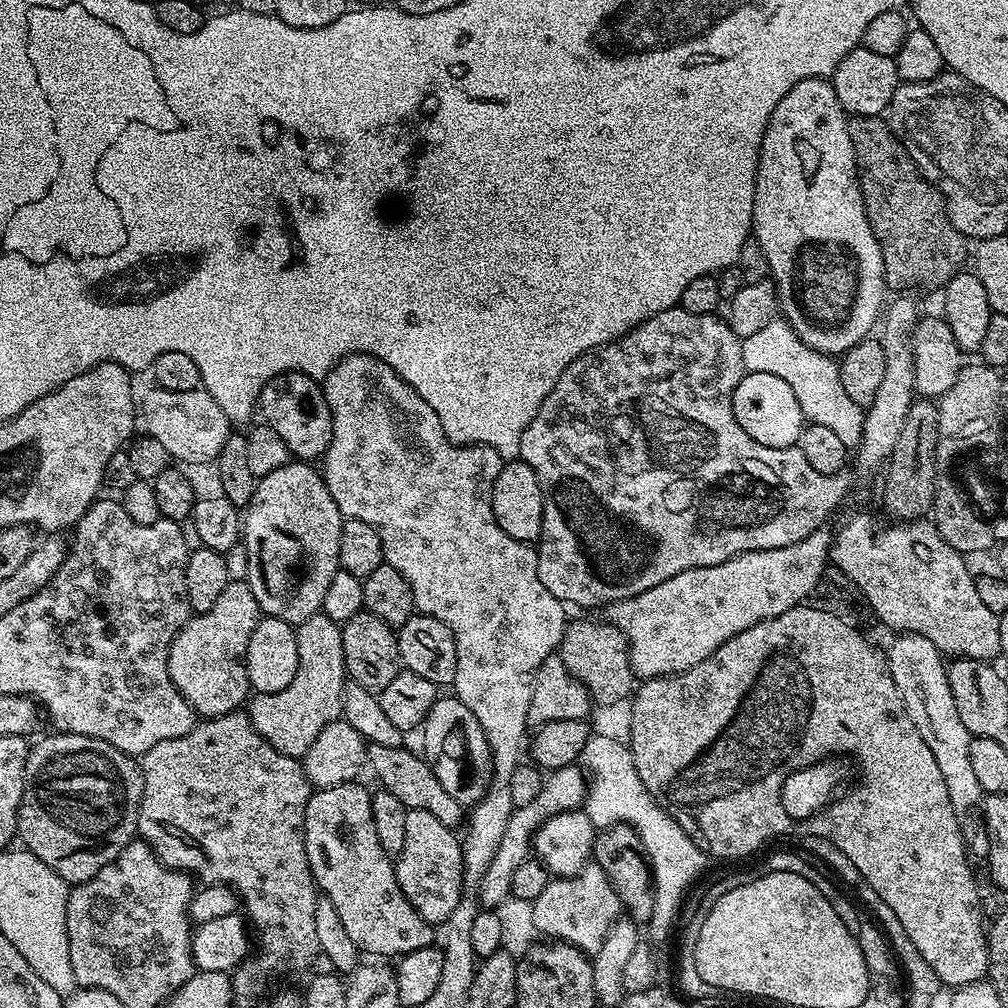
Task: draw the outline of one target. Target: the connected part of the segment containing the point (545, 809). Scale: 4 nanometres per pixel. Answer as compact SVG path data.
M568 764L564 768L555 769L545 779L538 798L533 798L527 806L513 807L506 824L506 834L502 836L502 842L498 848L498 854L494 856L494 862L490 862L490 870L486 870L478 889L479 903L485 909L499 909L501 907L499 904L512 896L514 870L518 870L518 866L522 866L522 862L529 859L534 848L536 832L552 817L563 812L577 811L585 803L588 785L589 781L585 773L576 764Z

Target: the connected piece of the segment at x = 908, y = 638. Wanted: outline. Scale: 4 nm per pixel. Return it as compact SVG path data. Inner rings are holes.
M905 632L895 638L897 640L886 648L894 686L898 686L900 697L904 699L910 722L918 726L922 742L930 746L930 754L934 754L934 762L938 762L938 770L942 770L946 790L950 790L950 806L954 806L957 816L967 818L975 808L977 811L981 807L986 793L982 786L978 786L978 778L970 763L972 736L966 726L962 726L962 718L958 718L958 706L954 706L954 694L950 694L945 657L930 638L922 638L913 632Z

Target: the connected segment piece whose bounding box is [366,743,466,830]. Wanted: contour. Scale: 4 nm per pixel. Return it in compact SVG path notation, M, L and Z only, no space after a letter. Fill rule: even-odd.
M369 743L366 748L366 764L376 775L376 780L381 789L390 794L395 794L406 807L414 810L426 810L426 814L434 814L442 826L456 830L465 823L466 808L459 804L450 795L449 791L438 782L438 774L434 774L432 765L424 759L423 755L407 752L407 747L382 746Z

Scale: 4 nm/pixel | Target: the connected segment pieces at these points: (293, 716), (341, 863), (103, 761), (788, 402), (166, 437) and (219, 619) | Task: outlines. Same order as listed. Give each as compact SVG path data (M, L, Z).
M323 610L303 620L296 628L298 670L290 686L274 694L261 692L247 701L246 711L254 730L258 730L274 750L303 758L324 725L341 719L346 673L340 630L341 625L334 623Z
M360 782L313 791L306 802L304 845L317 889L334 902L342 927L361 953L369 952L372 958L399 958L437 943L437 929L410 906L398 886L393 857L382 850L374 830L369 789L364 789Z
M73 732L51 735L29 747L16 830L27 851L46 862L65 884L75 886L94 878L102 866L114 862L122 849L132 843L138 832L136 819L140 816L144 778L141 765L110 742Z
M748 372L738 382L732 399L734 418L738 418L738 426L754 438L754 442L762 442L762 446L771 448L791 448L799 441L800 431L806 423L806 417L798 406L798 398L794 398L794 390L778 378L778 374L765 372Z
M156 386L153 389L145 394L144 400L142 396L142 424L148 427L147 435L162 442L173 461L185 460L188 464L215 461L230 435L230 421L207 388L170 390Z
M231 581L210 610L193 615L181 626L168 648L170 678L197 717L235 712L249 699L248 671L244 665L246 646L250 646L250 634L254 634L254 626L262 619L258 592L256 596L249 584Z

